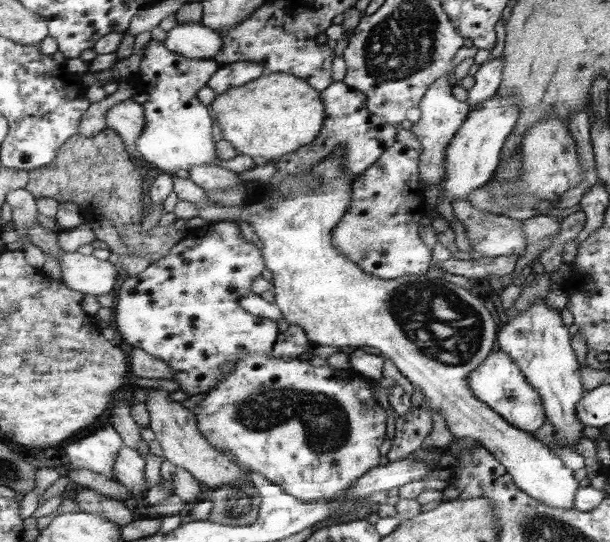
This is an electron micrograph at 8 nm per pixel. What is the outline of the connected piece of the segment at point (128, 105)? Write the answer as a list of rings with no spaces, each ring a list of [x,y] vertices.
[[[133,98],[127,99],[122,103],[115,103],[106,112],[106,127],[117,131],[125,141],[126,150],[130,154],[138,157],[136,151],[136,140],[140,138],[140,133],[144,130],[144,111],[143,105]]]

